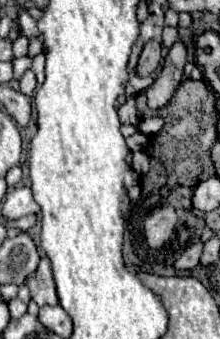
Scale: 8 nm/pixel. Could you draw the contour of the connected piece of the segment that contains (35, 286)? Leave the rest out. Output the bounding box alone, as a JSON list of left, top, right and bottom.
[28,257,58,307]

